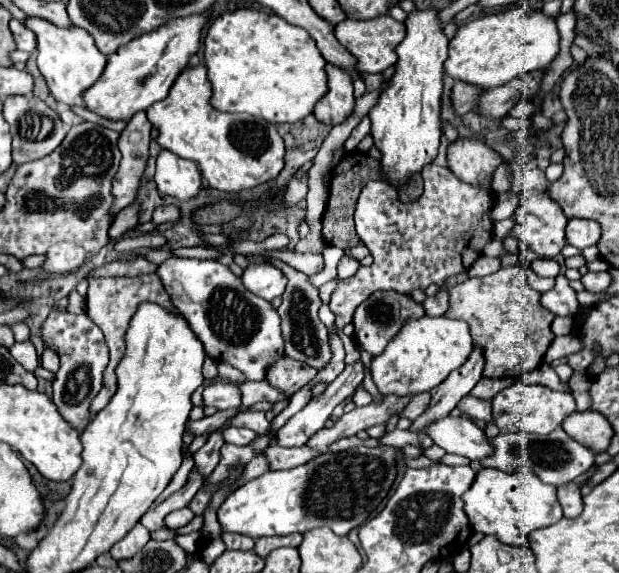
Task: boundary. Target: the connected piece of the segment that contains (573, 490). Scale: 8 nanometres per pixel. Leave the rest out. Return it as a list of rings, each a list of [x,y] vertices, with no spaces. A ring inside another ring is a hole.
[[[575,482],[557,486],[557,498],[559,498],[559,502],[563,506],[563,514],[567,518],[575,518],[577,514],[581,514],[581,510],[583,510],[583,498],[581,498],[579,486]]]

